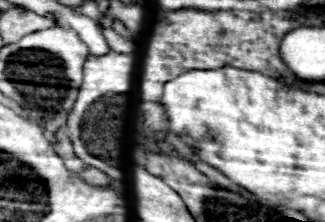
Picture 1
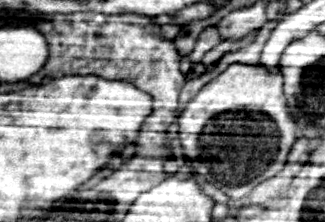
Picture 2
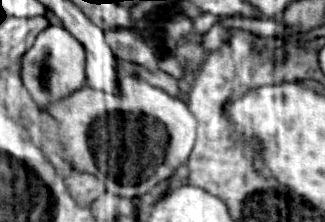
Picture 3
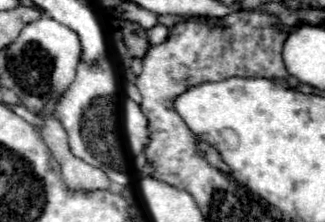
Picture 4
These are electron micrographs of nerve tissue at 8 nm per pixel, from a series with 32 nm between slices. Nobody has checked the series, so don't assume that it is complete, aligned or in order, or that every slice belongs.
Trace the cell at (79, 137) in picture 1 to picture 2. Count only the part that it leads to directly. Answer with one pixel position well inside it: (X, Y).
(237, 132)

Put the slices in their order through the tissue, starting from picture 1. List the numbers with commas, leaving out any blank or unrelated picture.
1, 2, 4, 3

